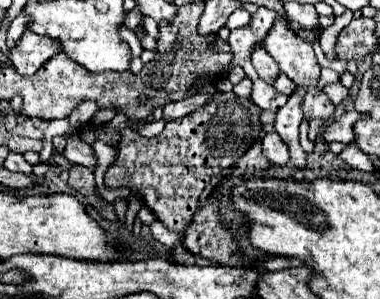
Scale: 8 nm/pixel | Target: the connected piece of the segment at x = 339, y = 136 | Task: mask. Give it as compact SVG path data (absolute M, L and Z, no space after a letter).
M357 110L345 112L339 120L331 122L331 124L327 126L327 130L325 130L325 134L323 134L325 142L341 142L341 144L351 144L351 142L355 142L355 130L353 130L353 126L355 126L355 122L361 120L361 118L363 118L363 114L357 112Z

